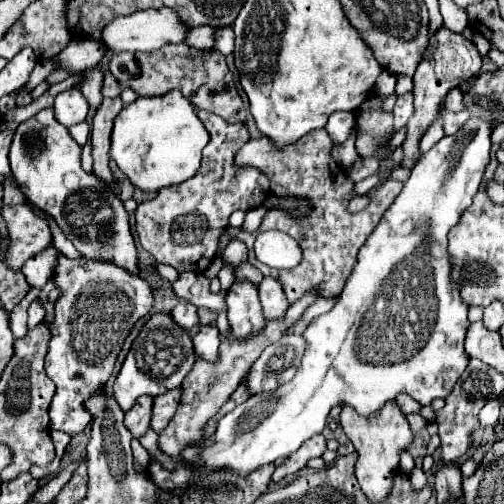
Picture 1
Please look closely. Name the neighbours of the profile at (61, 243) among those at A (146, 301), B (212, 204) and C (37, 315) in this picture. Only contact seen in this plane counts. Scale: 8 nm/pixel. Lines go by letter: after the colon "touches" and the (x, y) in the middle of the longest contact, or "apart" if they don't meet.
A: touches (68, 256)
B: apart
C: apart

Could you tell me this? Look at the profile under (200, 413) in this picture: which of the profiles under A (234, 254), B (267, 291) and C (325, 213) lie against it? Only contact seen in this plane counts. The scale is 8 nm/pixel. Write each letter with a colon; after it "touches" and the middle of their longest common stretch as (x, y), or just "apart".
A: apart
B: touches (283, 316)
C: touches (305, 294)

